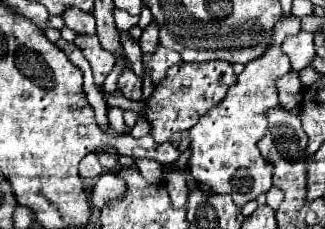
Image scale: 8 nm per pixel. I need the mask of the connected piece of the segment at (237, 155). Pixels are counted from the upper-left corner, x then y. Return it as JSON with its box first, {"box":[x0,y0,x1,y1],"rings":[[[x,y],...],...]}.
{"box":[190,16,300,208],"rings":[[[282,16],[274,28],[274,42],[268,48],[268,54],[264,54],[264,58],[258,58],[256,62],[248,62],[244,72],[238,74],[236,86],[228,90],[228,96],[210,112],[206,112],[200,118],[200,122],[190,130],[190,174],[198,182],[208,184],[214,192],[230,194],[238,208],[242,208],[250,200],[256,200],[260,194],[266,194],[272,188],[272,164],[268,164],[268,160],[262,158],[256,142],[260,136],[264,136],[268,128],[264,112],[268,108],[280,106],[276,80],[292,70],[288,56],[284,56],[280,50],[280,44],[286,36],[298,32],[300,18]]]}

